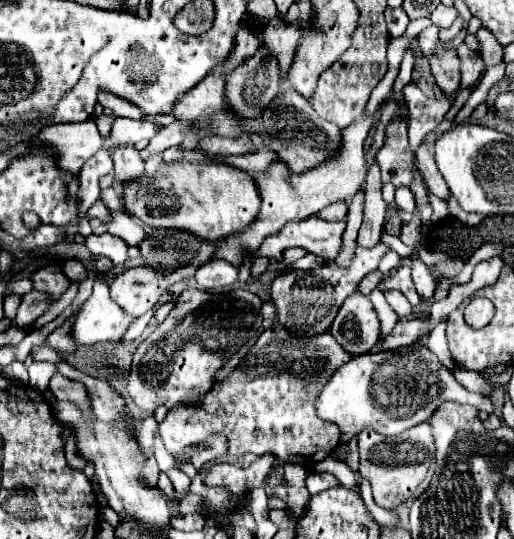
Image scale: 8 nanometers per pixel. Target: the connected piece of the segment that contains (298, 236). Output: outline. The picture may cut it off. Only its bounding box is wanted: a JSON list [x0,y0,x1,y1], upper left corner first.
[260,218,346,260]

